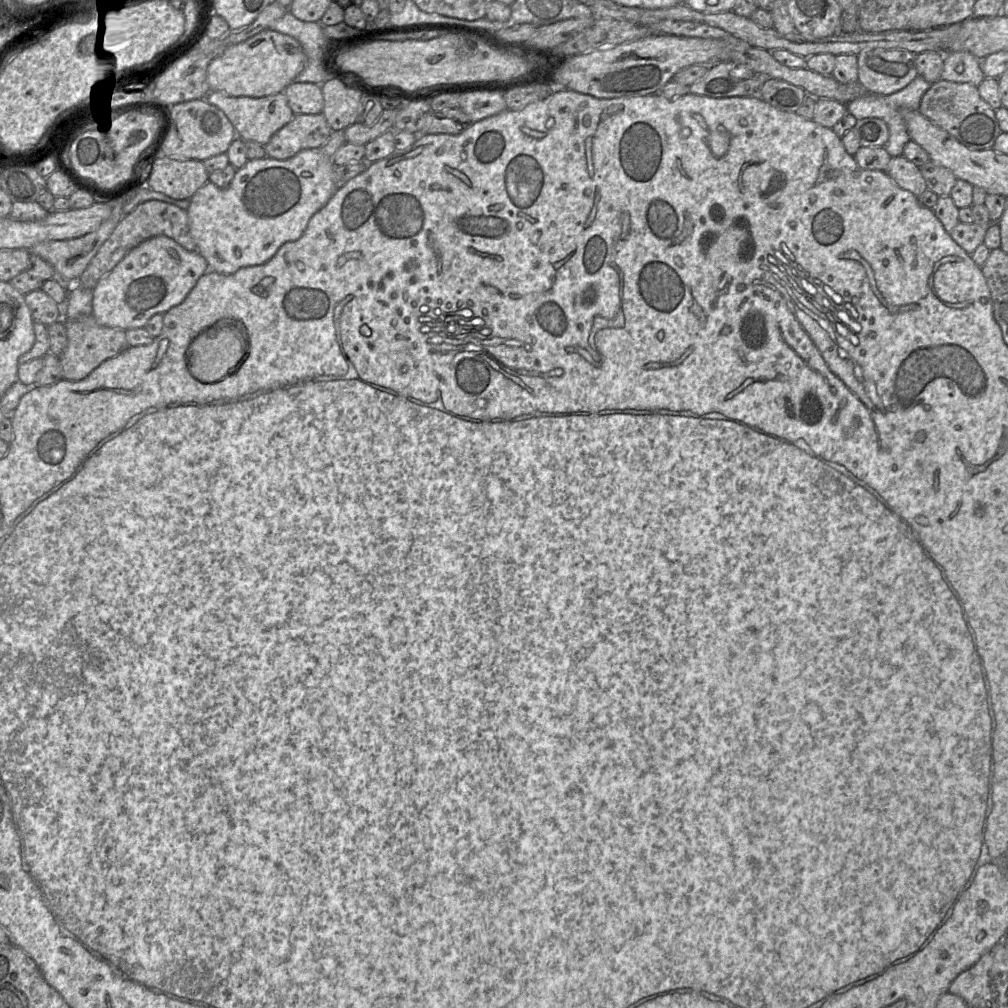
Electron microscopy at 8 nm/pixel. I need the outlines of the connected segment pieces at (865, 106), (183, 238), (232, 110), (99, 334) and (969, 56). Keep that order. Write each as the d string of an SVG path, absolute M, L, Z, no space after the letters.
M917 76L903 89L889 94L866 94L850 101L847 111L857 120L868 117L881 118L889 129L889 139L883 146L891 157L901 156L910 140L903 118L904 111L918 110L924 93L932 84Z
M149 200L139 204L132 212L121 219L109 238L91 259L76 283L83 288L93 290L98 281L107 275L131 249L155 236L167 236L180 244L184 249L191 252L197 251L196 243L188 227L187 211L163 201Z
M210 91L204 98L208 103L221 109L233 124L237 137L266 145L271 137L294 117L284 92L264 97L228 96L218 91Z
M93 315L80 316L76 319L63 319L68 342L59 357L63 378L69 381L80 381L86 378L102 362L115 357L128 346L126 330L100 325Z
M968 51L945 53L941 79L978 86L985 79L982 60Z

